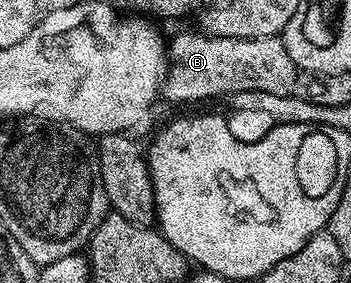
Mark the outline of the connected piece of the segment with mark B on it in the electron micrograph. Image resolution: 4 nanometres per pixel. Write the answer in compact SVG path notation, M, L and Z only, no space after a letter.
M185 31L167 43L169 67L160 94L171 102L197 103L200 99L217 99L220 95L228 97L244 91L287 95L296 88L299 68L291 61L291 53L287 53L280 38L268 35L258 39L236 39L194 31Z

